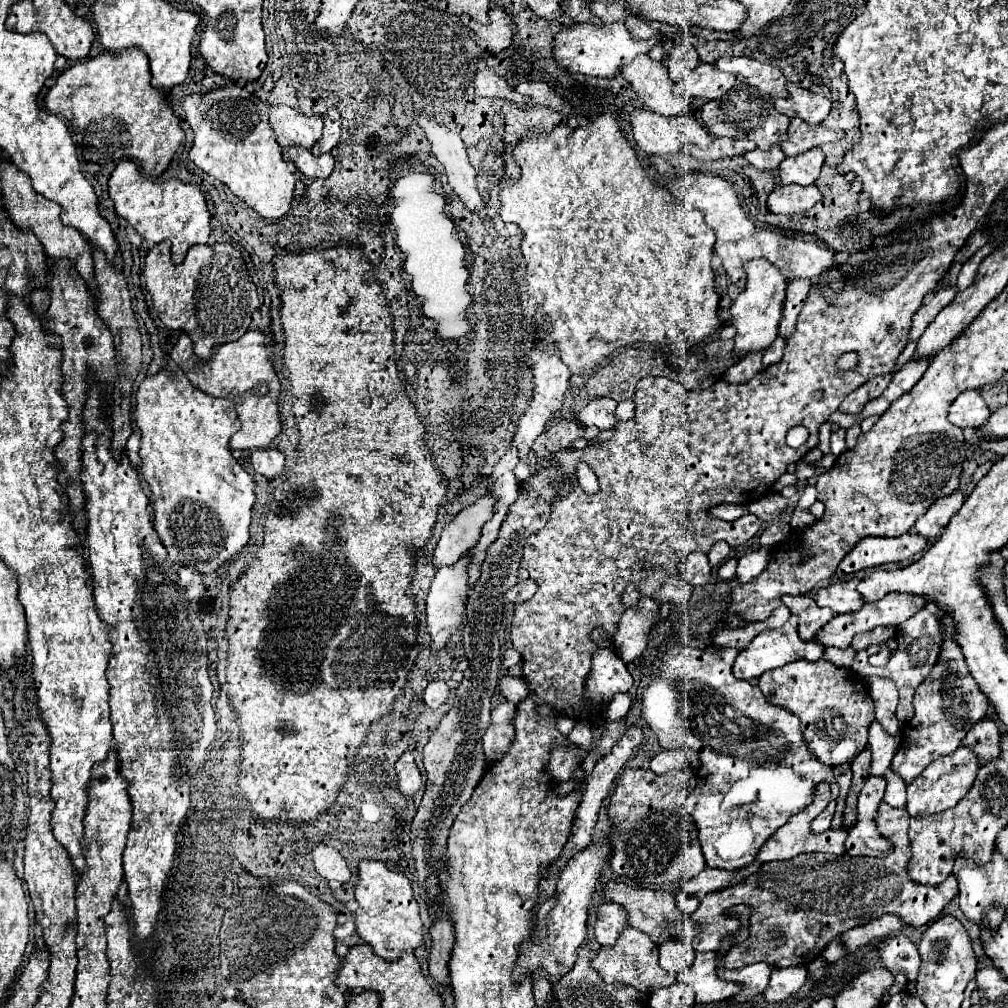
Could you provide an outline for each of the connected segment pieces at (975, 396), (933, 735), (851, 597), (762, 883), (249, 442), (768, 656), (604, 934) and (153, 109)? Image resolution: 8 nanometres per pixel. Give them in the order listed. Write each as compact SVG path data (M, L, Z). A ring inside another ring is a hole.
M966 391L950 407L948 419L954 425L962 427L962 429L966 429L966 427L978 429L978 427L982 427L990 419L990 415L992 415L992 411L988 409L988 405L980 397L980 393L978 391Z
M944 617L940 623L944 627L942 653L930 675L914 693L914 717L912 721L904 723L900 749L890 765L890 769L900 775L906 785L910 785L910 781L916 779L932 761L954 753L970 727L988 715L988 699L980 691L976 679L970 675L962 651L954 641L950 617Z
M838 579L820 587L814 595L814 601L820 607L828 607L834 613L852 613L856 607L862 607L862 597L856 591L860 579Z
M882 803L882 805L880 805L880 809L878 809L878 817L876 817L876 823L878 823L878 829L880 829L880 833L882 833L884 837L888 837L888 841L892 841L892 845L894 845L894 851L892 851L892 853L888 853L886 857L882 857L882 859L870 859L870 857L850 857L850 855L846 855L846 853L844 853L844 855L830 855L830 853L802 853L802 855L798 855L798 857L792 857L790 861L770 861L770 863L764 863L764 865L760 865L760 869L758 869L756 873L752 873L752 875L750 875L750 877L746 877L744 881L740 881L740 883L734 883L734 885L728 885L726 889L720 889L720 891L714 891L714 893L708 893L708 895L704 895L704 897L702 897L702 901L700 901L700 907L698 907L698 909L696 909L696 911L694 911L694 913L692 913L692 915L688 917L688 919L690 919L690 921L692 921L694 925L700 925L700 927L702 927L702 930L693 939L687 940L686 937L682 937L682 938L676 939L676 941L674 942L663 943L662 945L668 945L668 947L664 947L664 951L662 951L662 945L659 945L658 947L659 963L660 963L660 957L662 957L662 953L664 953L664 957L666 957L666 955L672 955L672 957L676 957L676 955L680 955L680 957L686 957L686 951L690 951L690 949L692 949L692 951L694 951L694 958L695 958L696 951L697 952L710 951L710 944L713 944L713 936L719 936L719 933L721 933L721 928L735 927L735 922L724 922L724 919L722 918L722 911L724 911L724 909L730 909L730 907L734 907L734 905L748 905L748 907L752 909L752 918L750 918L750 922L749 922L750 923L750 936L744 942L730 949L729 954L726 954L723 957L722 965L726 969L738 969L746 965L752 965L753 963L758 963L758 962L766 962L768 963L768 965L772 965L772 967L774 967L774 965L776 965L776 967L790 967L790 965L808 965L810 961L814 961L816 957L820 957L820 955L822 955L822 949L824 949L824 947L826 947L826 945L828 945L828 943L830 943L830 941L832 941L832 939L834 939L836 935L842 935L842 933L844 933L846 929L854 929L854 927L858 927L858 925L864 925L864 923L868 923L870 919L876 919L876 917L882 917L884 913L890 913L890 915L896 915L896 917L900 917L900 919L902 919L902 921L904 921L906 925L912 925L912 927L920 927L920 925L926 925L926 923L930 923L930 921L932 921L932 919L936 919L936 917L938 917L938 913L940 913L940 911L942 911L942 909L944 909L944 907L946 907L946 905L948 905L948 903L950 903L950 901L954 899L954 895L956 895L956 877L954 877L954 875L950 875L950 877L948 877L946 881L942 881L940 885L920 885L920 883L916 883L916 881L912 881L912 879L910 879L910 875L908 875L908 873L906 873L906 871L902 869L902 867L906 867L906 865L908 865L908 861L910 861L910 851L912 851L912 849L910 849L910 841L908 841L908 823L910 823L910 817L908 817L908 813L906 813L906 809L896 809L896 807L890 807L890 805L886 805L886 803ZM812 921L820 921L820 925L822 925L822 929L820 929L818 933L812 933L812 931L808 929L808 927L812 925ZM772 927L774 927L774 929L778 929L778 931L780 931L780 933L784 935L784 943L782 943L780 947L772 947Z
M254 329L244 333L238 341L220 345L216 349L216 357L212 361L202 361L192 351L192 341L188 335L182 335L170 353L172 361L186 373L190 383L212 397L230 399L234 409L242 421L242 427L230 439L230 449L264 449L270 445L274 437L282 431L278 397L280 397L280 381L270 363L266 351L266 337L262 331Z
M790 617L782 627L778 629L766 629L762 631L760 635L756 635L752 639L752 643L740 651L740 655L736 657L734 661L734 675L738 679L746 679L746 681L754 681L758 679L764 671L770 671L770 669L776 669L776 667L782 667L790 661L798 661L798 659L806 659L806 661L818 661L822 655L824 655L824 645L818 645L818 643L806 643L798 637L798 631L796 631L796 621L798 617Z
M602 903L596 911L596 923L594 923L596 941L604 947L614 945L618 933L622 931L622 925L626 925L626 911L616 903Z
M136 47L124 49L122 53L106 51L98 57L74 63L72 67L68 67L58 75L56 85L44 97L44 105L50 113L66 117L74 125L76 133L80 137L86 137L86 143L80 143L86 161L106 163L106 161L132 159L142 167L146 175L158 177L168 169L174 153L184 143L184 131L180 129L178 117L172 113L160 89L154 89L150 85L150 67L146 53Z

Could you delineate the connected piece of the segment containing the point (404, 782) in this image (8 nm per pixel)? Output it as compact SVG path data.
M404 751L400 755L400 759L396 761L394 769L396 769L396 775L398 775L398 785L396 785L398 791L406 799L410 799L412 795L416 795L420 791L420 787L422 787L422 775L420 775L416 763L414 763L412 753Z

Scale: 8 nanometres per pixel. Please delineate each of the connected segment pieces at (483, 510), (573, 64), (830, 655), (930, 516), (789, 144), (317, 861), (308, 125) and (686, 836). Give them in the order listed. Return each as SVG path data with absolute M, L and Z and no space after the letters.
M480 497L474 505L462 509L454 521L442 529L442 535L434 547L432 563L436 569L454 565L466 551L470 551L480 535L482 525L492 517L494 497Z
M586 21L586 23L576 23L574 27L568 27L554 35L552 57L560 67L568 69L570 73L582 73L582 75L592 75L592 77L612 77L618 73L620 65L634 61L634 57L638 57L642 53L650 53L650 49L658 43L660 43L660 39L632 41L630 33L626 31L626 27L622 23L594 25L594 23Z
M846 647L846 649L826 649L826 661L834 663L836 667L848 667L848 661L852 661L856 657L856 651L852 647Z
M956 489L954 493L938 499L938 501L928 509L928 513L918 519L918 525L914 525L914 531L916 531L918 535L928 537L928 539L938 537L940 531L948 525L950 517L962 507L964 497L966 497L966 495L964 495L960 489Z
M800 117L790 121L788 127L788 139L780 145L784 155L798 155L810 147L820 147L824 143L836 141L838 139L838 131L836 129L824 129L822 125L810 125L806 121L802 121Z
M318 845L312 851L312 861L316 871L328 879L328 881L338 881L338 883L346 883L350 879L350 869L344 863L342 855L326 845Z
M288 105L270 107L268 117L280 147L312 149L322 135L322 117L308 117Z
M626 769L622 773L608 805L608 819L616 827L614 837L610 837L614 847L610 865L616 875L630 877L638 885L650 887L686 883L706 867L698 831L690 831L690 815L684 809L692 783L694 773L688 769L666 775L656 775L644 769Z

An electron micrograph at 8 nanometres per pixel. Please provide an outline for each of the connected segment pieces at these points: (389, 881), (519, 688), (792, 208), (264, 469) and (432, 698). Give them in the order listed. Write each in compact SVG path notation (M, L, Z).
M360 861L356 901L356 933L364 943L374 949L378 957L398 959L404 951L414 951L424 943L418 903L412 895L412 885L408 877L386 869L380 861Z
M504 675L500 679L500 691L512 703L520 703L528 695L524 681L520 677L512 677L512 675Z
M776 185L768 197L768 209L772 213L794 215L812 209L822 199L822 193L816 185L800 187L800 185Z
M276 449L274 451L254 451L250 461L252 461L254 471L266 479L274 479L282 475L284 471L284 455Z
M432 681L424 689L424 703L432 709L438 709L448 697L448 685L446 681Z

